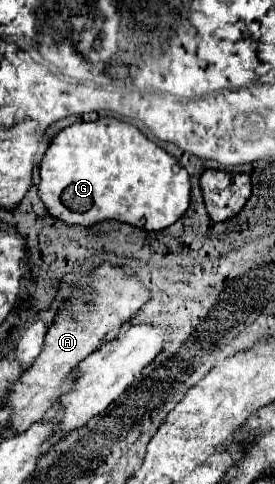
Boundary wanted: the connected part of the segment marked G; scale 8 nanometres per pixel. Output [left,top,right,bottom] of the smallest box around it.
[39,117,191,231]

